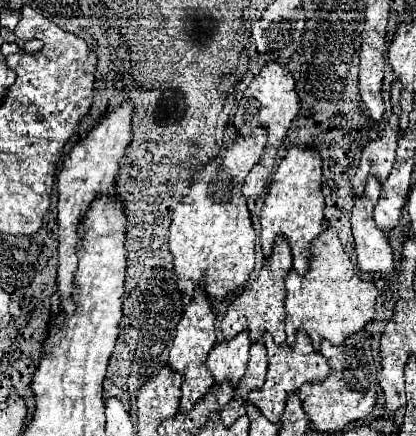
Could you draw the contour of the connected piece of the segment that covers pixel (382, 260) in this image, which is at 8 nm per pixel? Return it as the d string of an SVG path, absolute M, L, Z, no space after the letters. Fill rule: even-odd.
M375 177L367 179L365 193L355 199L351 211L351 229L355 237L355 251L359 255L361 271L391 275L393 273L393 253L387 237L373 221L373 207L379 199L379 181Z

